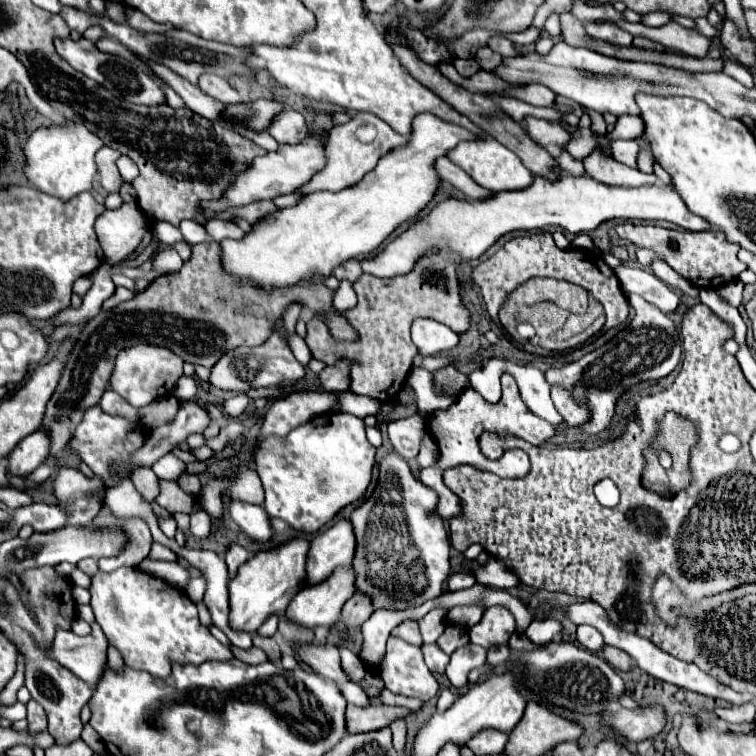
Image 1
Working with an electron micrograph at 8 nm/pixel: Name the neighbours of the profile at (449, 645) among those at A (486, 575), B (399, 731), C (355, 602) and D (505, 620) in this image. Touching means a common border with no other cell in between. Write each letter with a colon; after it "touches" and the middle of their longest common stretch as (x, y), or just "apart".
A: apart
B: apart
C: apart
D: touches (467, 636)

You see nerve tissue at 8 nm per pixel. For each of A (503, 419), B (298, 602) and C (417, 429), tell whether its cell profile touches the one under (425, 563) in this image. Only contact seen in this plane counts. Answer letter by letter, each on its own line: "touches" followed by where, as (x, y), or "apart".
A: touches (436, 494)
B: touches (356, 576)
C: touches (400, 456)

